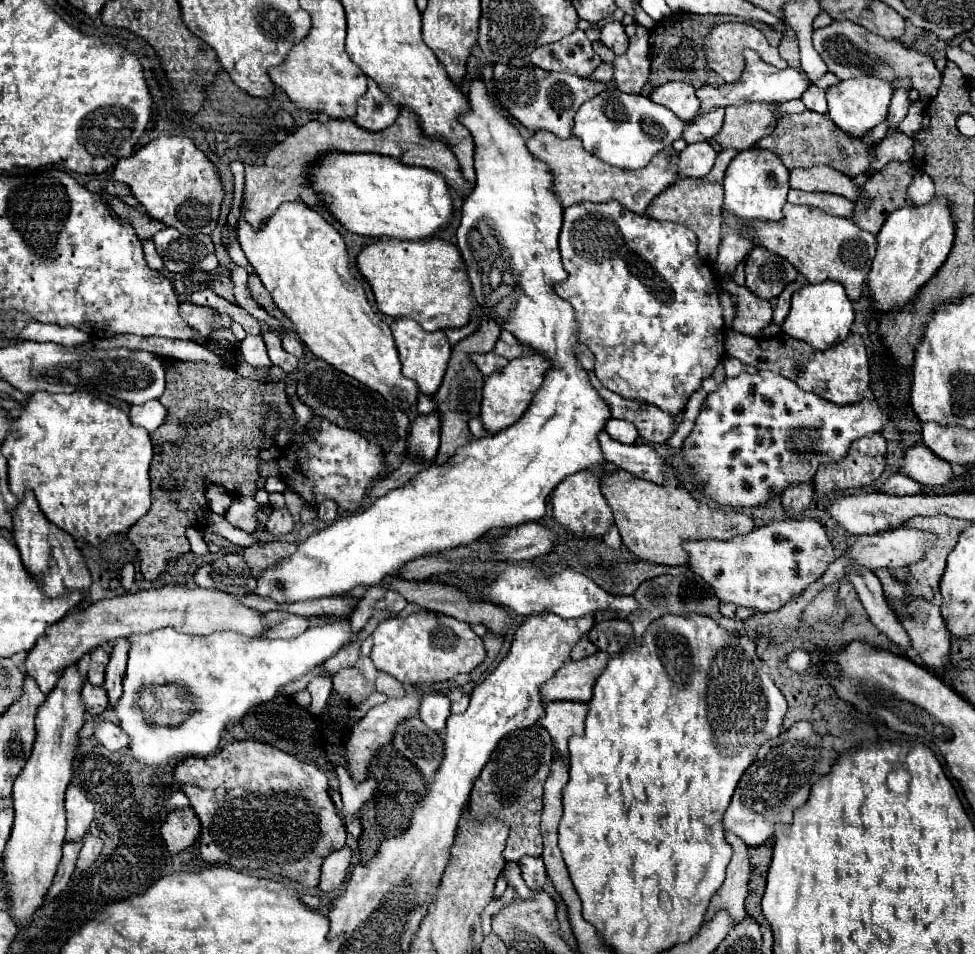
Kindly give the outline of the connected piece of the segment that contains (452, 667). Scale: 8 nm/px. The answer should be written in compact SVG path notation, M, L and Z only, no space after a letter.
M410 614L406 618L388 618L372 634L372 662L378 670L394 676L402 684L430 686L454 680L458 674L470 674L486 658L482 638L468 622L444 614Z

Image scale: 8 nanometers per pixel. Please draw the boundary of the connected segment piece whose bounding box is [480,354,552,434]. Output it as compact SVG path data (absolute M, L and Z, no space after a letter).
M528 354L528 356L520 356L512 362L508 362L506 368L488 376L484 382L484 398L482 398L482 412L480 412L484 428L496 434L496 432L512 426L514 422L518 422L522 418L522 414L528 410L534 392L542 386L544 376L550 368L552 368L552 364L546 358L542 358L538 354Z

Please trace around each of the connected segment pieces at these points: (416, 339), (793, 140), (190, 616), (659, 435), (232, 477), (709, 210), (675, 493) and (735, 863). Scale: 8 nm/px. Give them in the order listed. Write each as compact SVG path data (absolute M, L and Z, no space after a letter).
M398 318L390 324L390 330L394 334L394 340L396 340L396 348L398 348L398 354L402 356L402 374L410 380L414 380L420 388L422 394L436 394L436 390L440 388L442 384L442 378L444 378L444 372L448 368L448 360L450 360L450 344L448 344L448 338L442 330L438 332L426 332L420 328L420 324L416 324L414 320L410 318Z
M806 110L802 114L792 114L792 116L780 118L774 132L768 134L766 138L762 138L756 146L764 148L764 150L772 150L784 162L784 166L788 170L826 164L826 166L836 168L838 172L848 174L850 178L854 178L858 174L878 172L882 166L886 166L892 160L910 162L912 154L914 154L912 138L904 136L902 132L896 132L894 136L886 136L872 150L862 140L850 140L850 136L844 136L844 132L840 132L828 116L822 116L818 112L810 112L810 110Z
M166 584L144 592L134 592L134 594L130 592L124 596L104 598L84 608L78 608L76 612L74 610L68 612L64 620L52 624L48 632L40 640L36 640L32 652L28 652L24 662L26 674L36 680L42 694L50 694L64 668L76 664L84 652L90 652L92 648L106 642L114 642L118 638L128 638L130 634L138 634L138 632L146 634L166 626L184 634L200 634L200 636L218 630L232 630L250 638L258 638L264 634L262 614L238 604L232 594L206 590L200 586Z
M588 370L588 378L590 378L592 388L608 404L612 416L614 418L624 418L628 422L636 422L638 432L644 440L666 442L674 434L676 424L674 424L674 418L670 414L654 408L654 404L644 404L644 402L638 402L638 400L628 400L628 398L618 396L616 392L604 388L592 370Z
M164 360L166 370L166 390L158 402L168 410L164 424L150 434L154 456L150 462L150 480L152 480L152 506L150 512L138 520L128 530L128 540L136 546L140 556L140 572L146 580L156 580L170 558L180 558L188 552L186 528L194 526L204 530L208 524L208 502L204 496L204 484L224 486L230 496L254 496L258 476L258 454L264 448L270 448L272 442L262 432L262 422L268 408L276 408L282 418L294 414L284 392L284 382L264 384L240 376L230 366L212 366L206 362L182 362L182 360Z
M700 178L676 180L670 188L660 192L644 212L654 220L676 222L690 228L698 236L698 256L706 262L714 262L722 240L722 184L702 182Z
M618 468L616 472L602 474L600 488L614 512L614 520L624 546L638 560L666 566L686 564L688 554L682 550L684 540L728 540L738 534L748 534L754 528L752 518L744 512L700 506L682 486L676 484L676 480L672 480L672 476L660 486L648 480L638 480L632 474Z
M726 832L726 840L734 848L734 856L728 864L724 884L718 888L718 892L710 900L706 918L712 918L716 910L724 908L732 914L734 924L738 924L740 920L746 918L744 898L746 898L746 892L748 892L748 878L750 878L752 866L750 866L748 846L744 844L744 840L740 840L734 832Z

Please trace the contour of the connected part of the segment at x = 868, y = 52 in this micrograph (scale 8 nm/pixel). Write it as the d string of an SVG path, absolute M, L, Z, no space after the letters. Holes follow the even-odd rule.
M832 22L826 28L814 32L814 48L826 62L828 70L836 74L840 80L856 78L856 76L876 76L880 80L898 82L908 78L912 88L916 88L922 100L932 100L940 88L940 72L932 60L932 56L918 52L914 48L904 46L900 40L884 40L868 32L864 26L854 22ZM830 44L834 44L830 48Z

